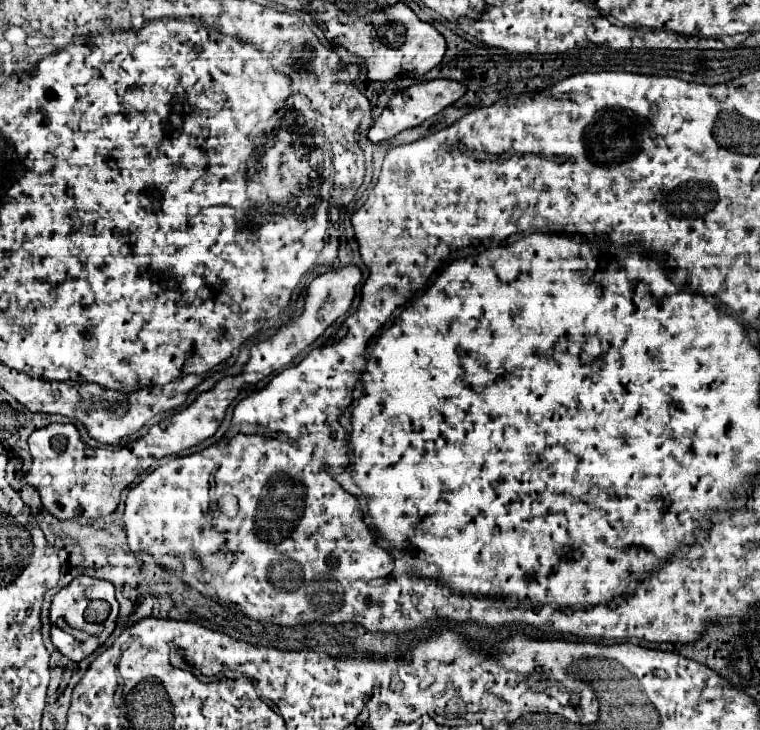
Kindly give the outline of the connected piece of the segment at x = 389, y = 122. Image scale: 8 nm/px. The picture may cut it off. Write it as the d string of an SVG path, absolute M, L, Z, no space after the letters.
M433 79L433 81L425 81L425 83L415 83L407 89L401 89L397 91L391 99L389 99L389 105L383 109L383 113L373 121L367 137L369 141L373 143L379 143L379 141L387 141L391 137L395 137L397 133L405 131L405 129L411 129L411 127L417 127L421 125L425 119L437 115L439 111L443 111L445 107L453 105L459 97L463 97L463 93L467 91L467 87L463 83L457 83L457 81L451 81L451 79Z

